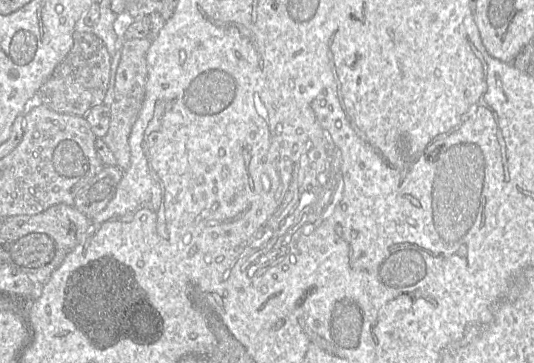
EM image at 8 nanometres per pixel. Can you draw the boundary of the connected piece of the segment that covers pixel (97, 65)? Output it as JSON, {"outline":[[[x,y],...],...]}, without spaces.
{"outline":[[[74,32],[73,46],[42,84],[30,105],[45,105],[62,114],[85,116],[93,107],[104,104],[112,57],[103,41],[92,32]]]}

